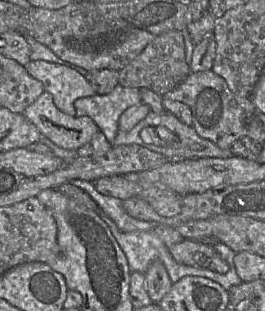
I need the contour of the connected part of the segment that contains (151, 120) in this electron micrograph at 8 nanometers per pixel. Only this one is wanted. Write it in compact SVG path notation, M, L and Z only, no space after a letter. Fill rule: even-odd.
M150 110L147 116L137 123L130 131L119 129L113 142L113 146L138 144L146 147L151 151L162 154L168 161L179 161L187 159L200 159L200 158L228 158L233 156L230 150L221 149L215 143L208 139L200 137L193 125L186 125L181 122L173 113L165 110L162 113L155 113ZM147 126L163 126L172 134L171 142L166 142L161 146L156 146L151 143L145 143L140 134L143 128Z

